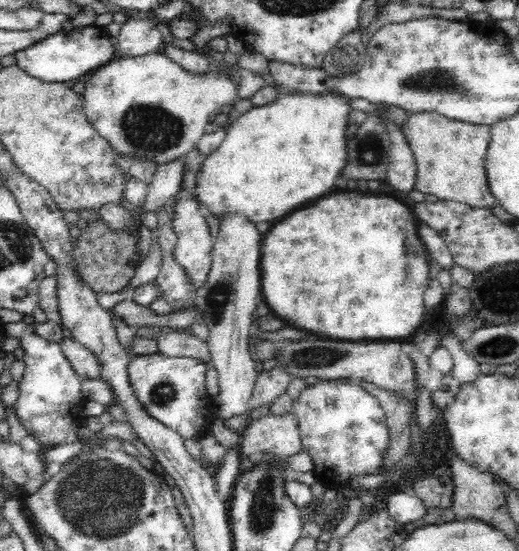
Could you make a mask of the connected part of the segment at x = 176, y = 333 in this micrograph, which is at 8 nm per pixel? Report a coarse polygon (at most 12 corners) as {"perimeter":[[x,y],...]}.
{"perimeter":[[154,326],[160,353],[192,356],[213,367],[208,343],[185,329]]}

